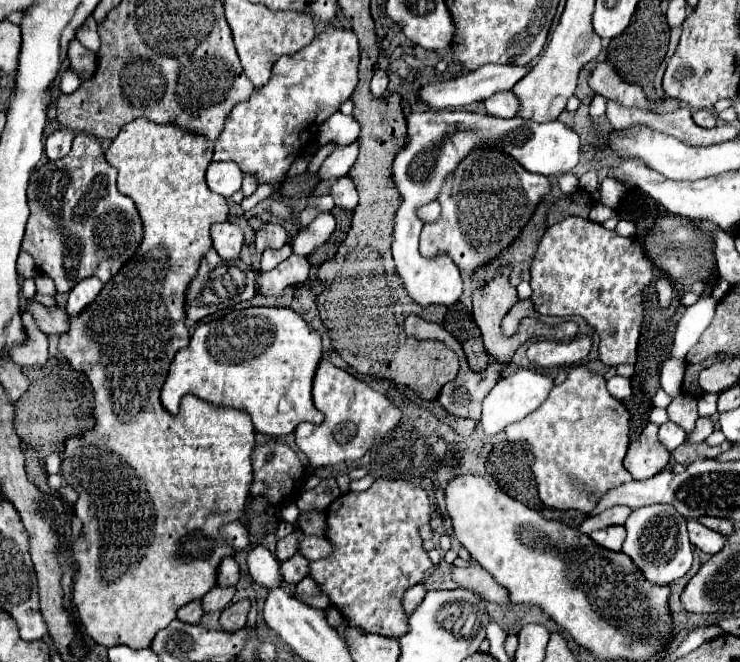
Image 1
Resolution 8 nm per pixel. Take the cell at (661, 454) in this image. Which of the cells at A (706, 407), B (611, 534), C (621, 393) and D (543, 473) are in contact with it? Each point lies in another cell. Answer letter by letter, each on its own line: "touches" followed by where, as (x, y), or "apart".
A: apart
B: apart
C: apart
D: touches (623, 464)

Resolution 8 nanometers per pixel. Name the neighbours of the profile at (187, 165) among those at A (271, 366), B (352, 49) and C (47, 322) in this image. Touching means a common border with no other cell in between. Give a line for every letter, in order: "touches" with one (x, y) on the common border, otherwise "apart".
A: touches (208, 402)
B: touches (213, 151)
C: touches (69, 326)

